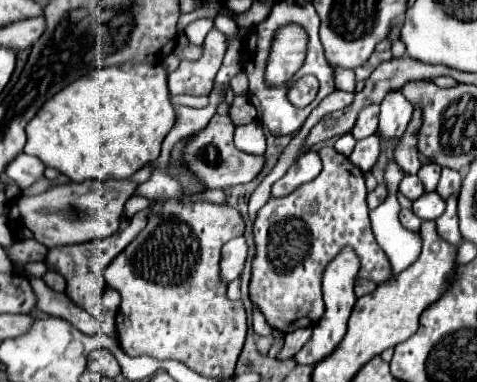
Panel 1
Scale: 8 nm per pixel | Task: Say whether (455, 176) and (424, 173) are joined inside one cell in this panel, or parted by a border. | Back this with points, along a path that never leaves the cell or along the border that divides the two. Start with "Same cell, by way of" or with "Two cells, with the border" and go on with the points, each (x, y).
Two cells, with the border (436, 192), (436, 188), (442, 173), (442, 168)

